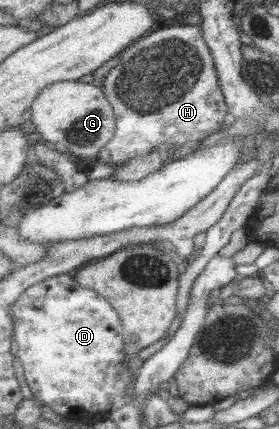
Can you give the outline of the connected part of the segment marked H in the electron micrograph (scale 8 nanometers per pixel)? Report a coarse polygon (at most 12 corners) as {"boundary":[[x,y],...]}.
{"boundary":[[202,26],[139,39],[100,82],[118,166],[228,112]]}

